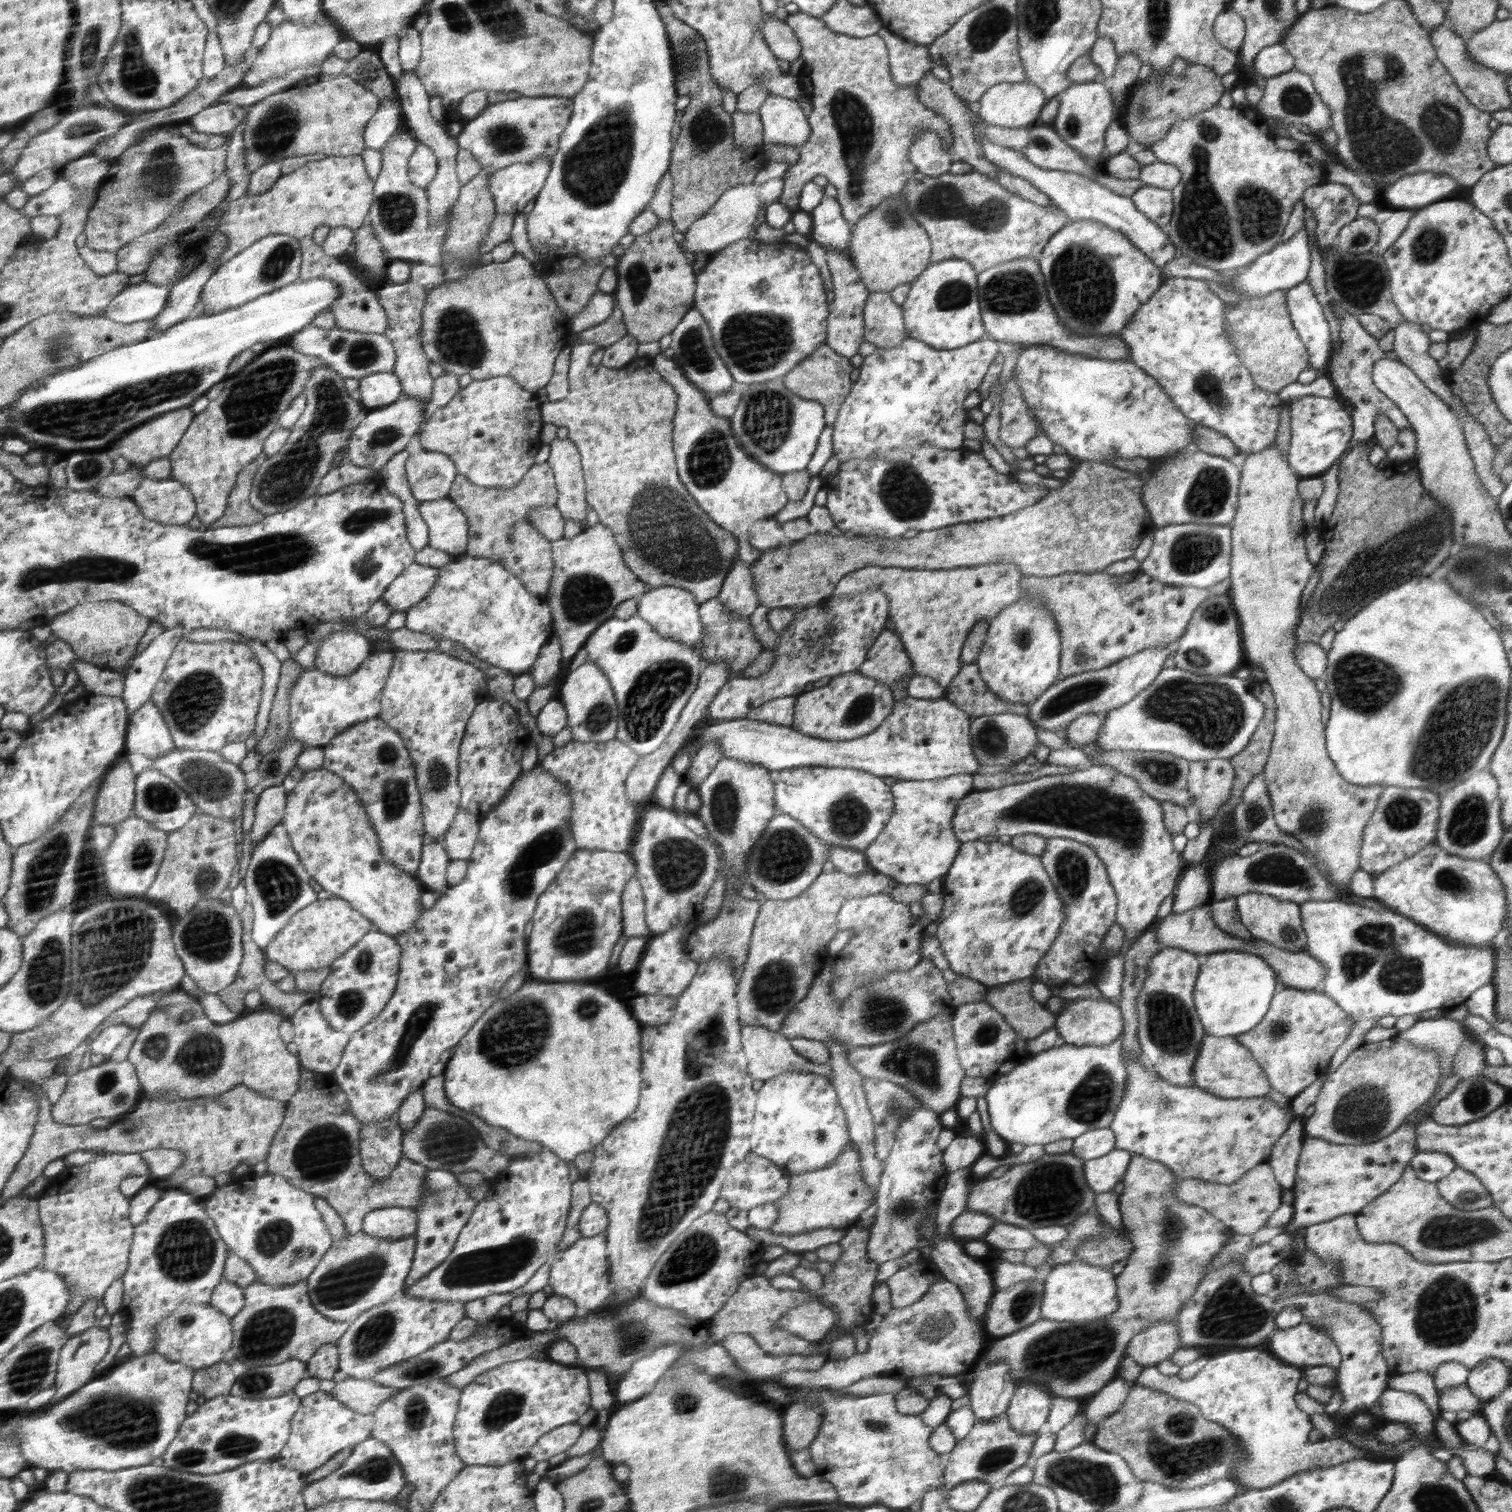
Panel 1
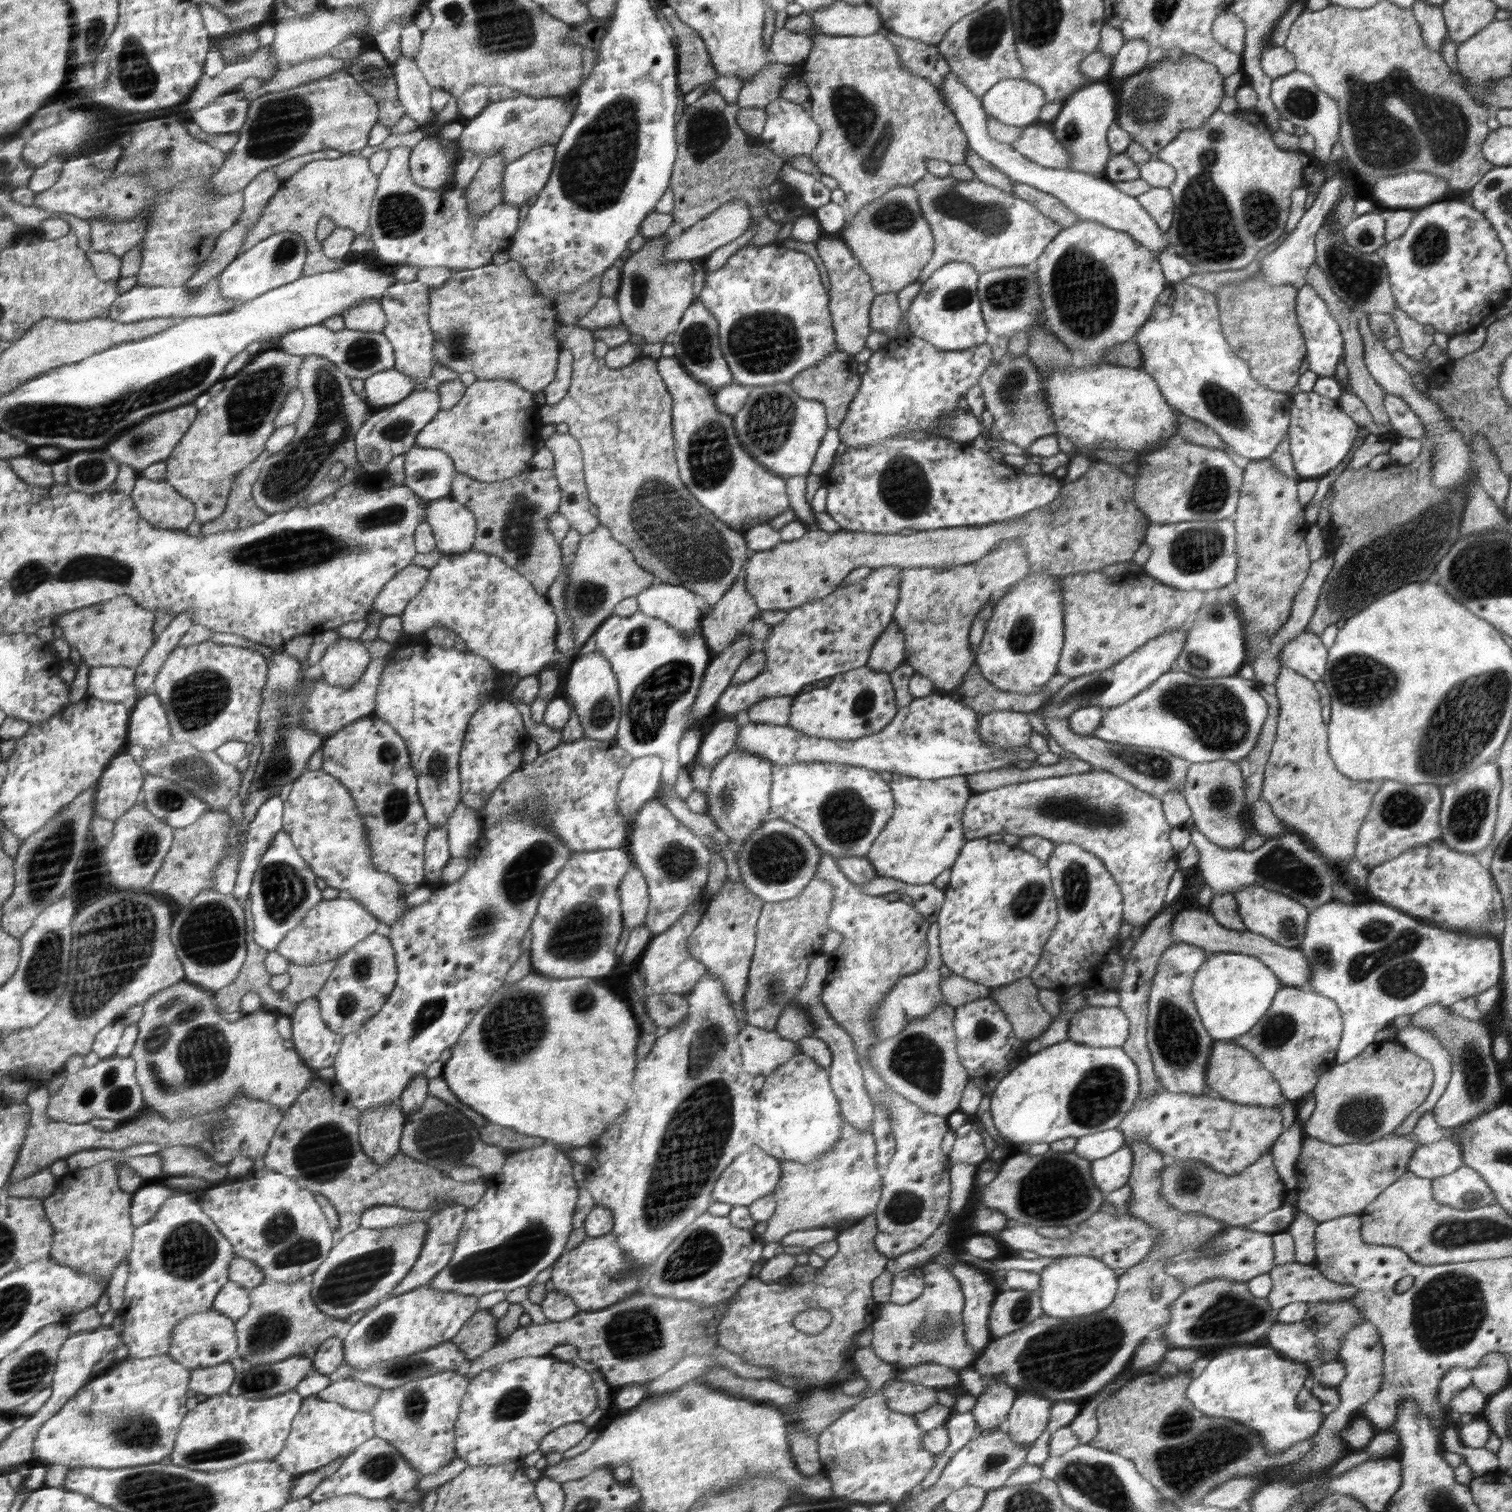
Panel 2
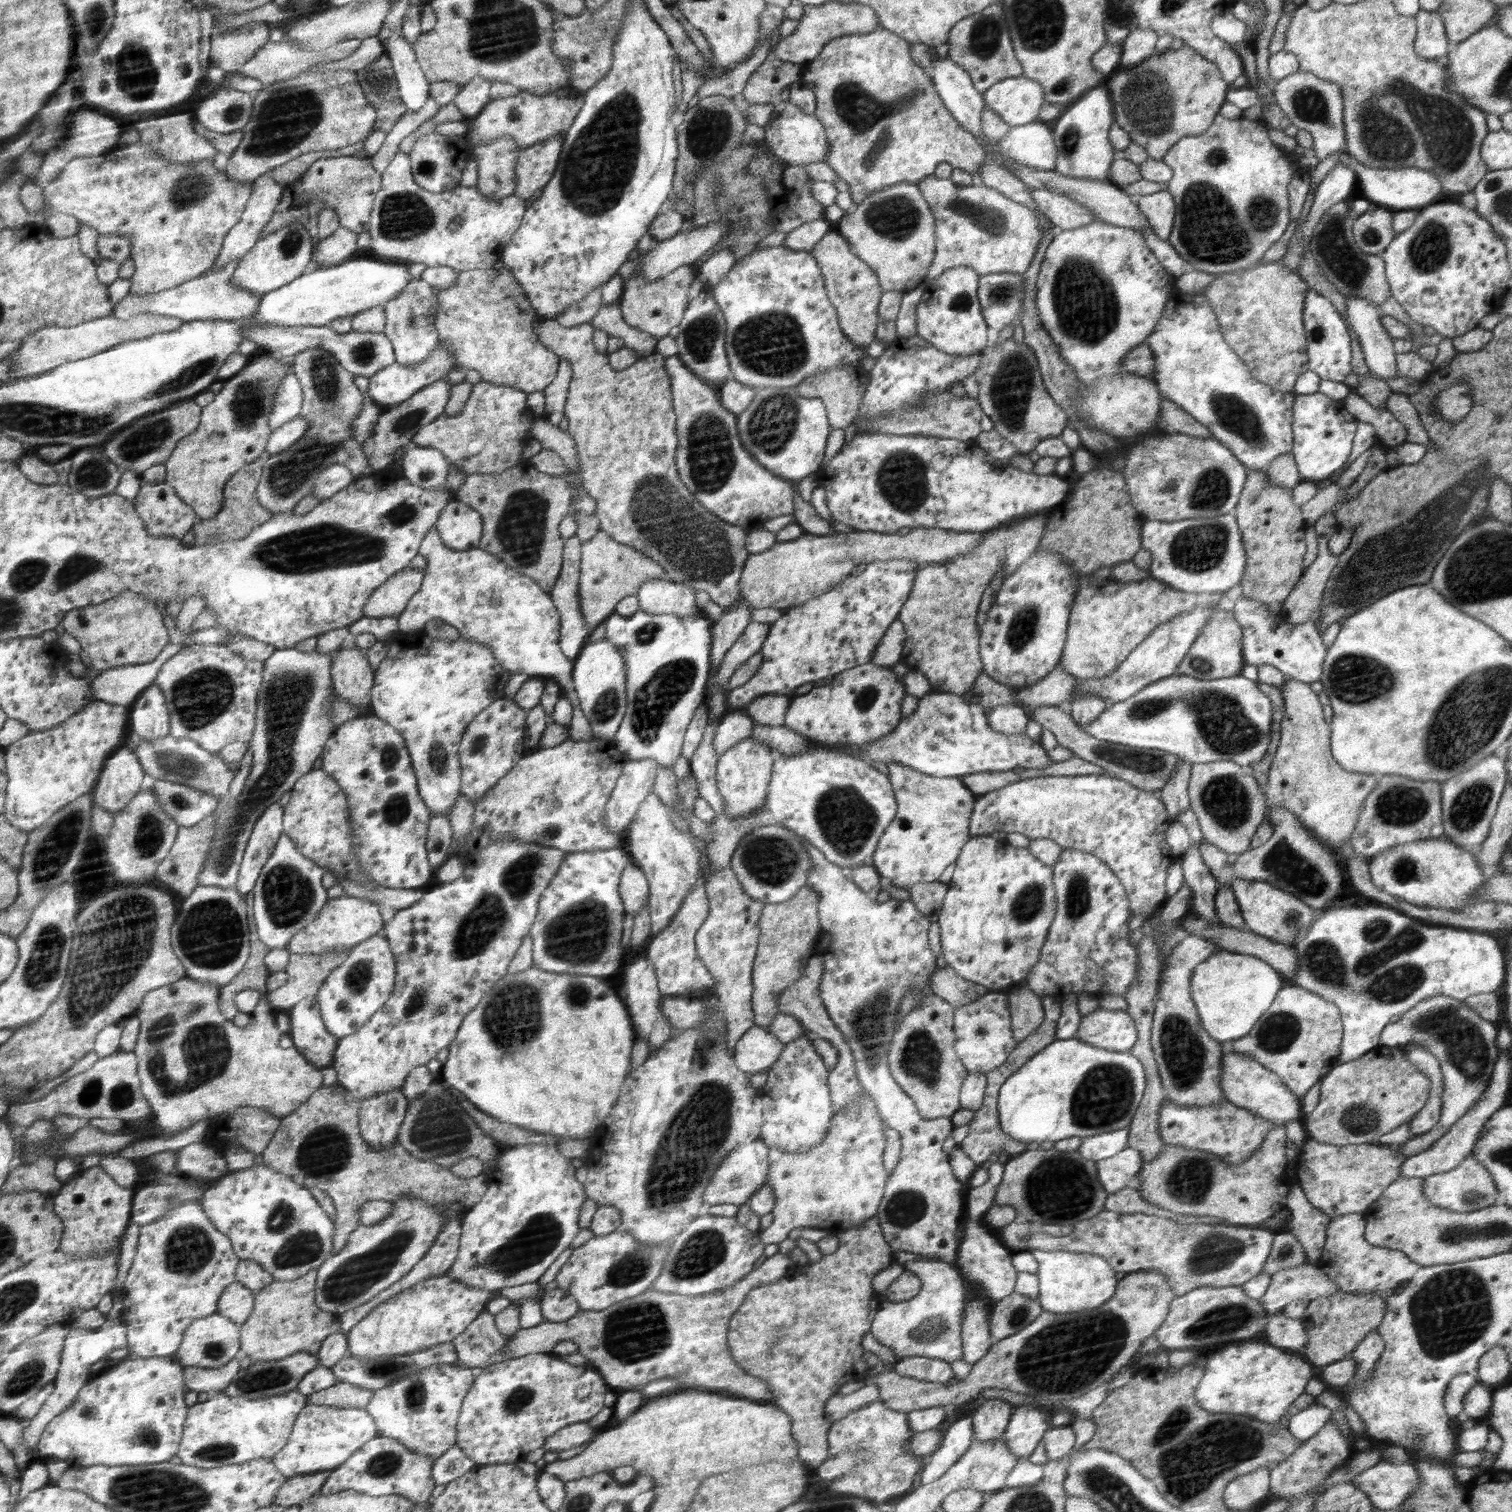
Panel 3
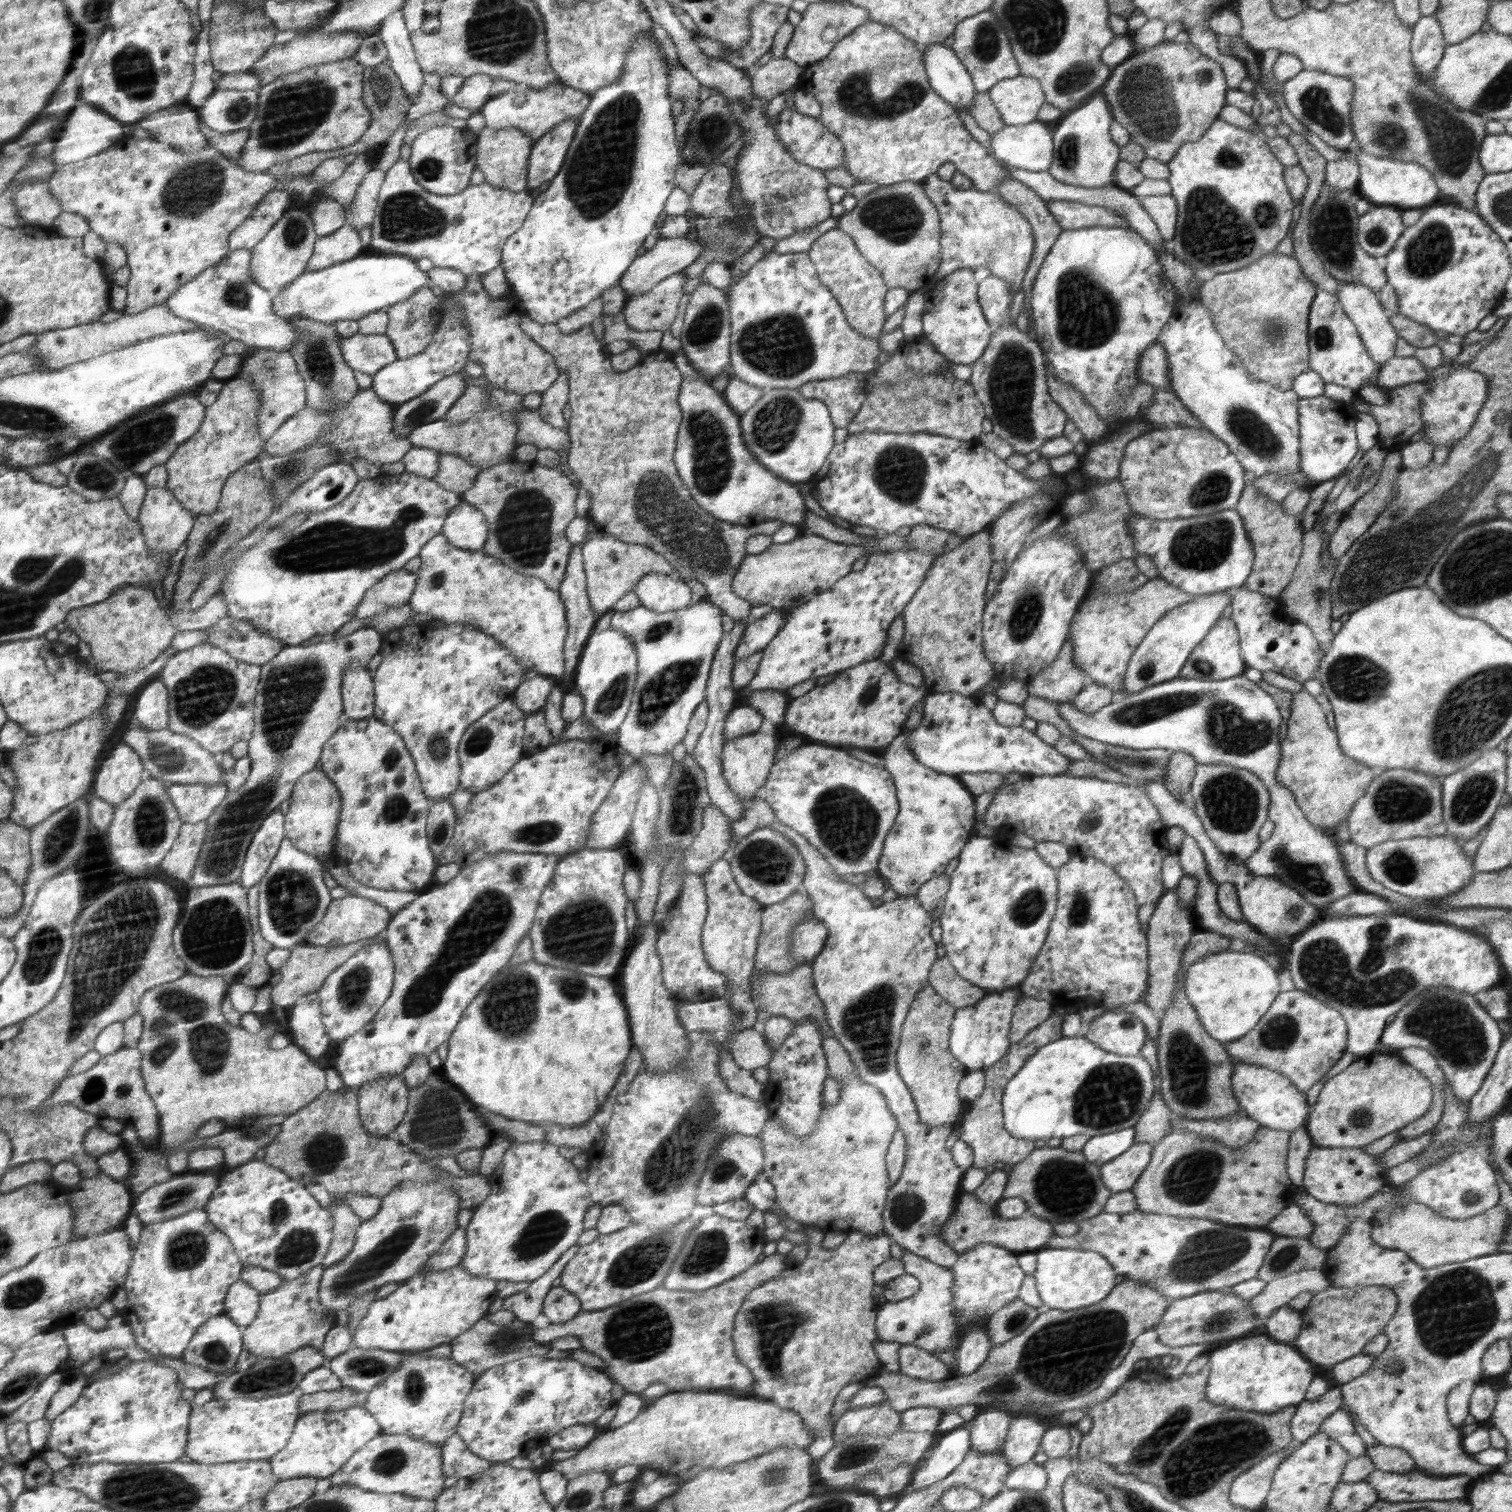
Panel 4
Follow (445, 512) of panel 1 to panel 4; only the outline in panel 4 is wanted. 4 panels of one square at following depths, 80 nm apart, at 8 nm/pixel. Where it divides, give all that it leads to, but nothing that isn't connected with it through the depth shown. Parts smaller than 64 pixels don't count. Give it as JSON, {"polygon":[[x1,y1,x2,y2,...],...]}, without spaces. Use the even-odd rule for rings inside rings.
{"polygon":[[462,501,449,512,441,532,450,544,471,551,481,550,489,535,489,521,481,509]]}

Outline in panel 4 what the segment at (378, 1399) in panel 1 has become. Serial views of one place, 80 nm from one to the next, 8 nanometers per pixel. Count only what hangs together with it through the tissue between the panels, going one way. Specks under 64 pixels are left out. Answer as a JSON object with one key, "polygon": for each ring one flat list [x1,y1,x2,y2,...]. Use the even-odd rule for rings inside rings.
{"polygon":[[350,1387,304,1394,299,1400,299,1416,310,1411,341,1411,360,1404,359,1391]]}

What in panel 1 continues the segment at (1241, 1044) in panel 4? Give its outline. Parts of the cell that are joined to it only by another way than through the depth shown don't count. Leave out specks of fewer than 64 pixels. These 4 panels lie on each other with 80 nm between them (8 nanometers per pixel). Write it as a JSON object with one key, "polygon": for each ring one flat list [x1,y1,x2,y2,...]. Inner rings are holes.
{"polygon":[[1288,987,1275,991,1264,1018,1235,1039,1252,1053,1266,1073,1271,1088,1293,1099,1321,1074,1326,1074,1332,1055,1352,1027,1351,1016,1321,990]]}

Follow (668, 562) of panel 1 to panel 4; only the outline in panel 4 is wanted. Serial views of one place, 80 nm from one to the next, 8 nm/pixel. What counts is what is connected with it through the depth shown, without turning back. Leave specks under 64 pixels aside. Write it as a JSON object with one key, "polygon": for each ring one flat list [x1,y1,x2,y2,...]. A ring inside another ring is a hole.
{"polygon":[[525,315,521,318,521,328,545,351,552,354,558,368,569,374,568,403,571,418,567,434,571,443,567,464,590,496,588,518,599,530,618,537,618,540,626,541,628,544,641,544,661,554,673,565,673,574,682,580,697,580,703,584,709,600,721,606,725,614,735,621,740,621,746,628,752,620,752,605,734,592,732,579,748,555,745,548,748,540,754,535,772,536,786,524,783,520,770,519,764,523,744,527,719,519,698,505,693,500,692,493,678,478,672,456,682,420,677,400,683,377,672,356,658,350,643,358,641,363,630,371,618,372,613,369,611,356,604,351,604,346,592,333,591,325,566,334,561,332,557,323,538,324,538,321]]}

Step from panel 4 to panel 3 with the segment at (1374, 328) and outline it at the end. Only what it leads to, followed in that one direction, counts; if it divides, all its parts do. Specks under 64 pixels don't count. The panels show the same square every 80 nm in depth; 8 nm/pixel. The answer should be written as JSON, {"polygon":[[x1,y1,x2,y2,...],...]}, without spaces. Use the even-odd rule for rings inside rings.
{"polygon":[[1346,297,1348,322,1358,335,1366,366,1382,378,1397,378,1393,340,1381,323,1378,306,1362,297]]}

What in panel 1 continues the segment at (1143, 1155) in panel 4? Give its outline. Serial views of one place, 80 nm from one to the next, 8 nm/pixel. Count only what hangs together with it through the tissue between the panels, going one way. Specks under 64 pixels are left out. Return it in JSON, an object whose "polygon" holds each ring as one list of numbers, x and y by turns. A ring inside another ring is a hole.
{"polygon":[[1114,1149,1100,1158,1085,1161,1084,1174,1090,1189,1099,1195,1121,1185,1132,1160,1132,1153]]}

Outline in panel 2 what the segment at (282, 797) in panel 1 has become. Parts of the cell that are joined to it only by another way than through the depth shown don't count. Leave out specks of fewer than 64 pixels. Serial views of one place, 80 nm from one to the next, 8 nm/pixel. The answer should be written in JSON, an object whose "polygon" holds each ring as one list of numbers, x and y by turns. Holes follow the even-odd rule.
{"polygon":[[272,795,249,822,244,857,240,860,234,898,244,905,249,899,254,872,257,871,261,856,268,850,278,832,282,830,284,802,278,795]]}

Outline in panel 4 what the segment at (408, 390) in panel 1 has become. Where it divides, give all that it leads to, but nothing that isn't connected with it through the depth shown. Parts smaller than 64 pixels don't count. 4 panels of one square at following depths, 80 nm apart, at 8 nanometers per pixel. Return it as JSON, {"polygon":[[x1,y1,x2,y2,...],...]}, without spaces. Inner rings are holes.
{"polygon":[[422,288,408,300,394,303,386,308,389,315,389,324,385,335,392,341,399,360,412,359,412,357,424,353,433,342,438,326,443,318,443,295,433,288]]}

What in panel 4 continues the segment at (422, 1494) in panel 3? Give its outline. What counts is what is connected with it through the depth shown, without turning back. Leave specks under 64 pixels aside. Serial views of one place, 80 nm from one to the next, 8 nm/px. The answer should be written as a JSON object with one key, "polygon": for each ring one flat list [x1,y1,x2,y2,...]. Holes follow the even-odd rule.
{"polygon":[[382,1432,354,1454,344,1467,330,1475,330,1486,353,1484,362,1490,382,1494,400,1493,414,1498,436,1500,444,1488,441,1469,442,1449,409,1434,386,1434]]}

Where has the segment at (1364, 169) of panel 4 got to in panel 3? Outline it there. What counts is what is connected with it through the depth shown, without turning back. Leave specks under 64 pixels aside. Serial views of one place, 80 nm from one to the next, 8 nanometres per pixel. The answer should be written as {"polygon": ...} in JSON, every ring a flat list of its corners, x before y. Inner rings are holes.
{"polygon":[[1344,150,1340,161,1356,173,1357,193,1376,202,1376,206,1382,204,1382,206,1390,206,1390,208,1398,208,1398,210,1428,206,1432,202,1438,202,1438,198,1444,193,1438,177,1424,168,1402,168,1402,170,1400,168,1373,168,1373,166,1362,164]]}

